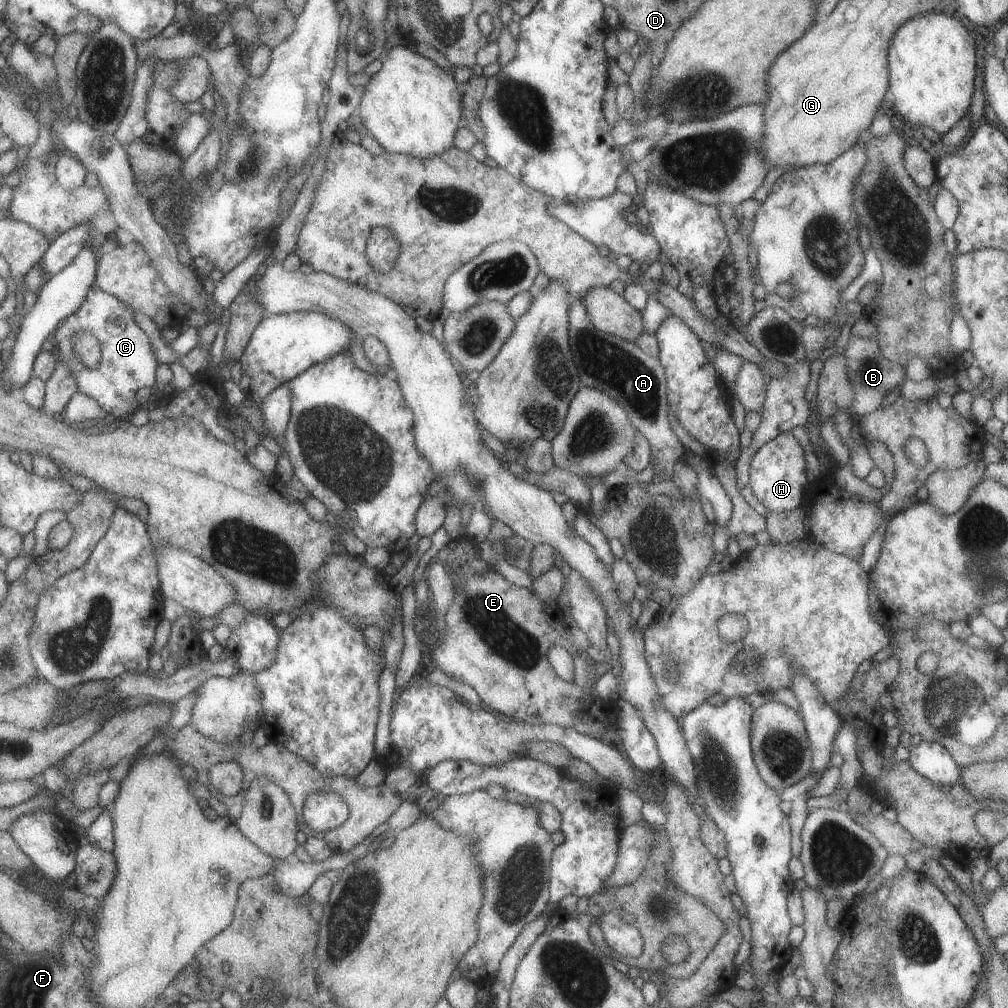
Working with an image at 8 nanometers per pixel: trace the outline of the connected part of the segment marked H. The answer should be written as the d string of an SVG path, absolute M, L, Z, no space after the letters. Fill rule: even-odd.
M783 431L775 435L759 447L751 457L748 485L751 493L769 511L790 511L799 507L808 482L805 477L805 452L791 431Z

